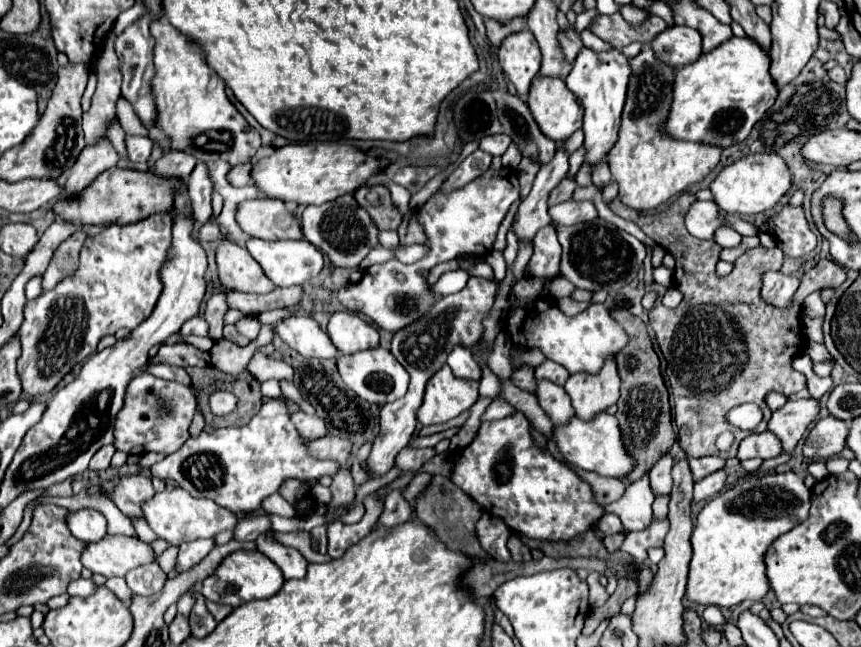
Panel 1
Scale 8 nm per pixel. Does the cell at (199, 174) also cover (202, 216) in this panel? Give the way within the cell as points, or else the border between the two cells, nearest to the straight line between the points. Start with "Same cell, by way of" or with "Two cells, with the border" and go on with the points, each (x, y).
Same cell, by way of (198, 203)

